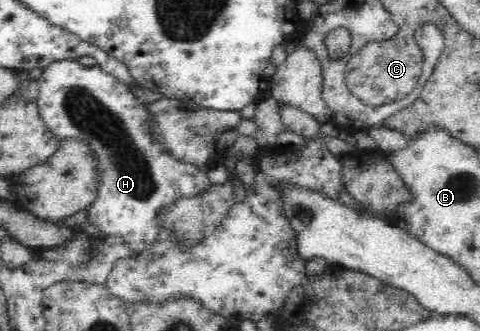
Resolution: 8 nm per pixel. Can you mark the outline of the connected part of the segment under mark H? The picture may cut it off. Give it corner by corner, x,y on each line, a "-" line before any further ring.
58,60
43,69
37,83
40,89
36,103
48,130
60,140
74,139
89,144
98,160
98,195
87,212
83,212
83,223
97,225
103,235
121,237
135,254
151,250
159,243
159,232
163,230
163,208
183,197
201,196
209,192
214,184
215,179
203,169
173,159
163,151
163,145
151,135
147,108
133,95
127,84
107,74
99,65
87,66
77,60

